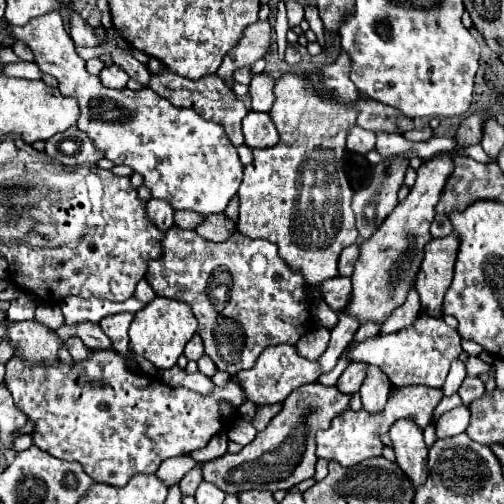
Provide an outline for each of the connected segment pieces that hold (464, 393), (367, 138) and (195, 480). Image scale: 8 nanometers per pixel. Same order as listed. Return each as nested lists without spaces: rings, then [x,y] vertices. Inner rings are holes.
[[[466,376],[466,380],[462,382],[460,390],[458,390],[462,404],[472,404],[474,400],[478,400],[478,396],[484,396],[484,382],[480,378],[470,378]]]
[[[350,128],[348,132],[348,150],[358,152],[358,154],[366,154],[368,150],[372,150],[376,144],[376,134],[364,128]]]
[[[196,464],[196,466],[180,480],[180,490],[182,490],[184,494],[194,494],[200,482],[202,482],[202,464]]]

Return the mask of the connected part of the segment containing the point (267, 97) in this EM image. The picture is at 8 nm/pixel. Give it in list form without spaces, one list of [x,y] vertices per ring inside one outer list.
[[[260,72],[252,78],[252,82],[250,82],[252,110],[268,112],[272,108],[272,104],[274,104],[274,84],[276,84],[276,80],[266,72]]]

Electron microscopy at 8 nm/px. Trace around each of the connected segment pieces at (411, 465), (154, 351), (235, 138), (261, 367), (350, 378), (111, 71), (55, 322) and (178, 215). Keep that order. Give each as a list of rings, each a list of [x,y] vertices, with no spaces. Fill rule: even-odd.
[[[398,420],[388,434],[394,444],[398,466],[408,474],[414,486],[420,486],[428,476],[428,448],[424,442],[424,430],[420,430],[414,420]]]
[[[156,296],[150,304],[146,304],[142,310],[134,314],[134,320],[130,324],[130,348],[134,354],[146,358],[156,368],[166,370],[172,368],[178,360],[178,356],[184,352],[184,346],[190,342],[190,338],[196,334],[196,320],[190,312],[190,306],[182,300],[170,300]]]
[[[164,70],[160,76],[152,76],[150,80],[150,88],[164,96],[166,100],[170,100],[174,106],[178,108],[192,108],[194,112],[198,112],[204,120],[210,120],[210,122],[216,122],[220,126],[224,126],[230,142],[234,146],[240,146],[244,144],[244,136],[242,136],[242,118],[248,114],[248,108],[246,104],[230,90],[226,88],[224,80],[218,78],[216,74],[210,74],[210,76],[204,76],[200,80],[186,80],[184,76],[178,76],[170,70]]]
[[[280,344],[280,346],[264,349],[250,370],[242,370],[242,372],[236,374],[238,376],[238,384],[242,384],[242,390],[246,390],[246,400],[250,400],[250,402],[254,402],[258,406],[284,402],[286,396],[290,396],[292,390],[296,390],[296,388],[304,384],[317,381],[320,375],[321,369],[318,362],[304,360],[296,352],[296,348],[292,348],[290,344]],[[288,352],[290,352],[290,362],[282,360],[282,358],[286,358]]]
[[[352,362],[352,364],[344,370],[344,374],[340,376],[340,380],[338,380],[338,384],[336,384],[338,390],[344,392],[344,394],[354,394],[354,392],[358,392],[362,380],[366,378],[366,366],[368,366],[368,364]]]
[[[112,64],[112,66],[106,66],[106,68],[100,72],[100,80],[102,80],[102,84],[104,84],[106,88],[116,88],[116,90],[120,90],[120,88],[126,86],[126,82],[130,80],[130,76],[128,76],[122,68],[118,68],[116,64]]]
[[[40,304],[36,308],[36,316],[34,316],[40,324],[48,326],[48,328],[60,328],[64,322],[62,322],[62,314],[60,314],[60,308],[56,304]]]
[[[176,210],[174,212],[174,224],[182,226],[182,228],[194,230],[200,224],[200,220],[203,220],[203,216],[194,214],[194,212],[186,212],[186,210]]]

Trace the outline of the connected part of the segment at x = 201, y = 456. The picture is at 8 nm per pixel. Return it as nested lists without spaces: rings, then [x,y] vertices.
[[[218,432],[218,436],[214,436],[206,448],[190,452],[188,456],[194,458],[196,462],[208,462],[208,460],[214,460],[214,458],[222,456],[226,452],[226,446],[228,446],[226,432]]]

